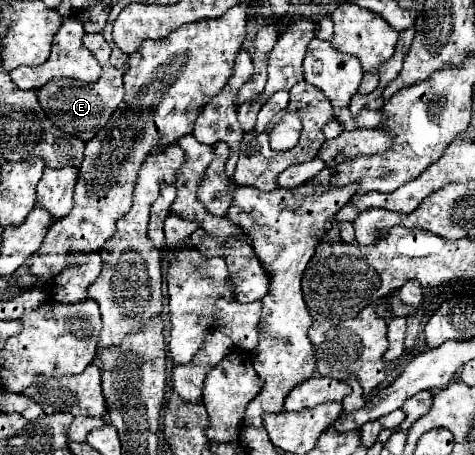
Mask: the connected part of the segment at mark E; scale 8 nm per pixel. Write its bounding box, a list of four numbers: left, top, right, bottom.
[35,34,123,142]

